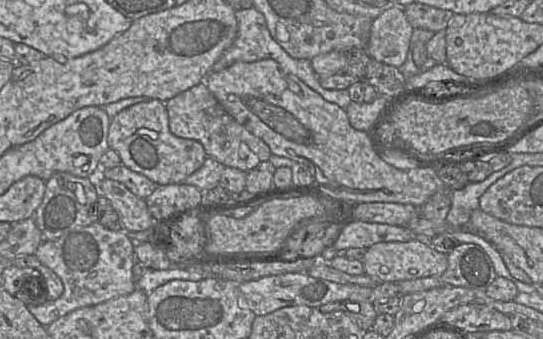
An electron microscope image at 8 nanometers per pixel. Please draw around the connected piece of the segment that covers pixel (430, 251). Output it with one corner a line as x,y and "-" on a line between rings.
428,241
380,242
367,248
362,259
365,274
383,282
400,282
425,277
440,277
447,269
447,255
436,251

